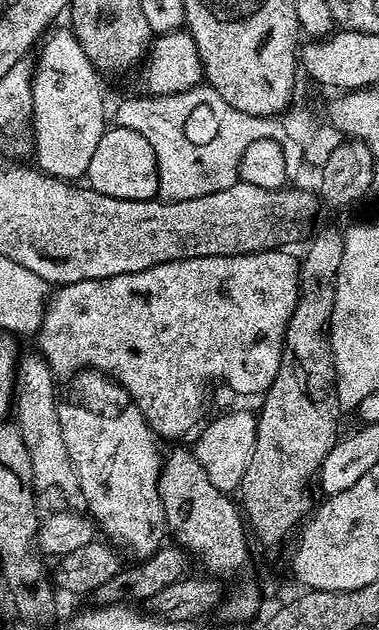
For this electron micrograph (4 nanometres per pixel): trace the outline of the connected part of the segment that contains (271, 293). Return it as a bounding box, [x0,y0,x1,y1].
[38,248,300,439]

